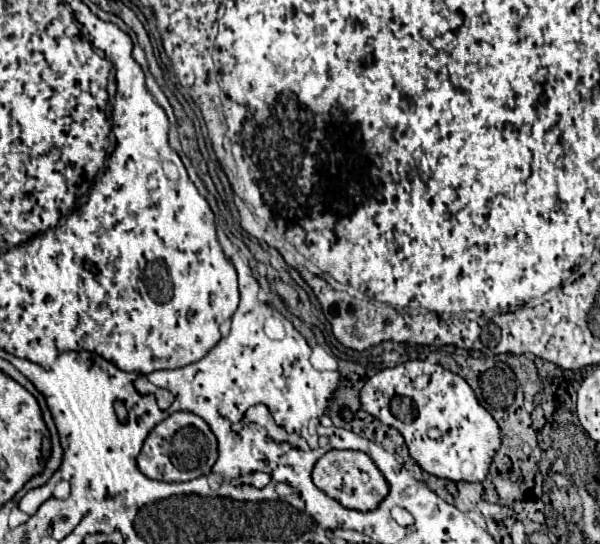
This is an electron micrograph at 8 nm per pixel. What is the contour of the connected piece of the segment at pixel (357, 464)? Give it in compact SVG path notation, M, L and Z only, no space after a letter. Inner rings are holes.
M330 450L330 452L326 452L316 462L312 480L324 494L328 494L330 498L334 498L344 508L350 508L350 510L360 510L360 512L376 510L376 506L388 496L386 478L380 474L380 470L372 462L372 458L360 450Z

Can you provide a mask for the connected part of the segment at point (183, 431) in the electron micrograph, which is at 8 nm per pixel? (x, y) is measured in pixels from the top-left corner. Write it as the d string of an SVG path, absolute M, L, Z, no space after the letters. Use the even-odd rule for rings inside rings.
M174 412L158 426L154 426L148 438L144 440L142 452L138 456L138 468L152 480L186 482L208 474L216 458L218 458L218 446L210 426L192 412Z

